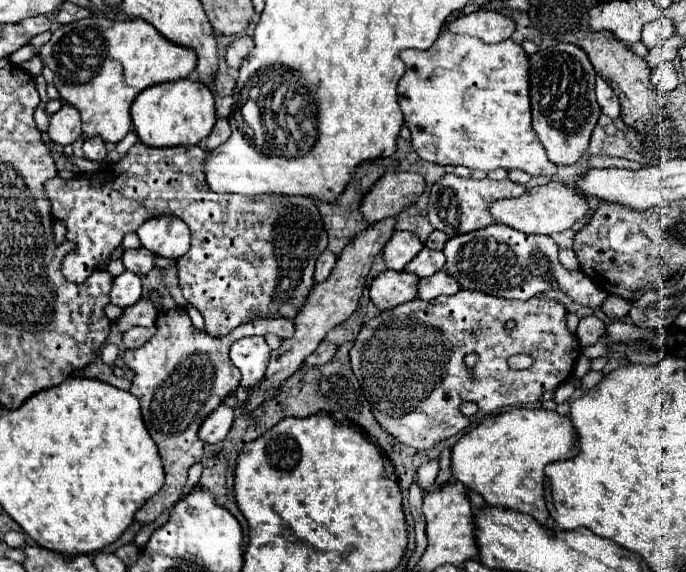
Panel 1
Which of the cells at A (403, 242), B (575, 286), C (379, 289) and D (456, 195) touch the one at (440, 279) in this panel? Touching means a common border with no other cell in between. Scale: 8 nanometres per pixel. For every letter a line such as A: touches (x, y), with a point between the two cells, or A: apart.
A: apart
B: touches (453, 277)
C: touches (417, 287)
D: apart

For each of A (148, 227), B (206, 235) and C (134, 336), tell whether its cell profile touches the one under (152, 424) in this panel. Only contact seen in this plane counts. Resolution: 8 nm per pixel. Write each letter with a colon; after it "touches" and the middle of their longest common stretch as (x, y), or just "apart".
A: apart
B: touches (246, 321)
C: touches (145, 342)

